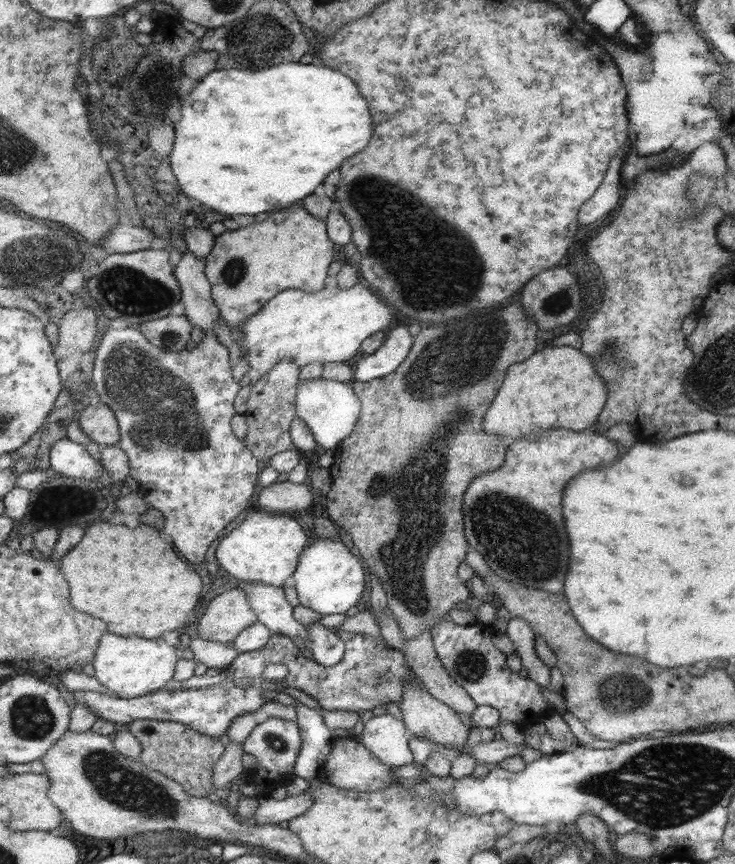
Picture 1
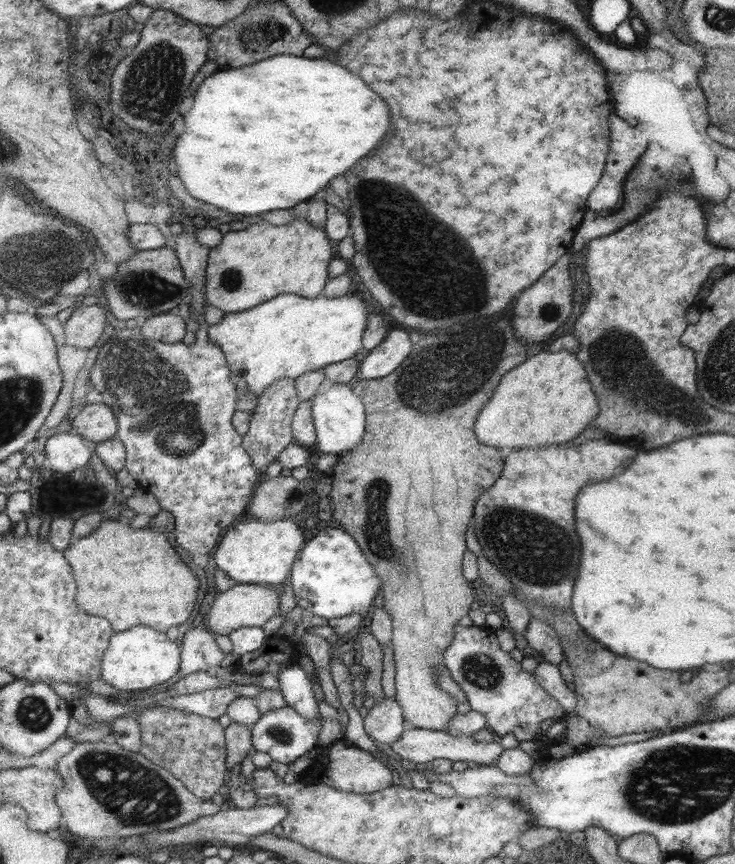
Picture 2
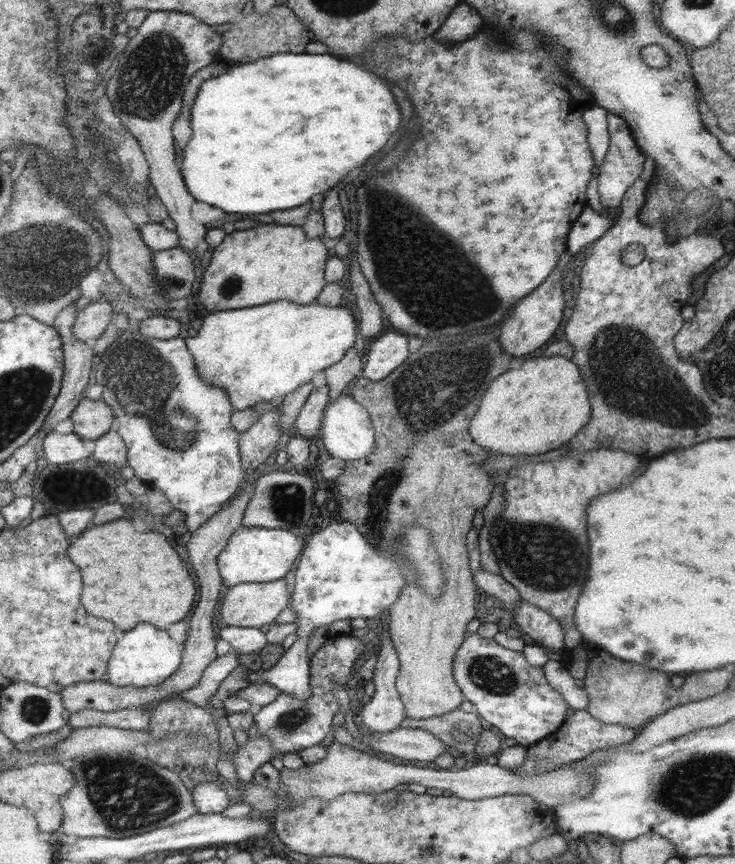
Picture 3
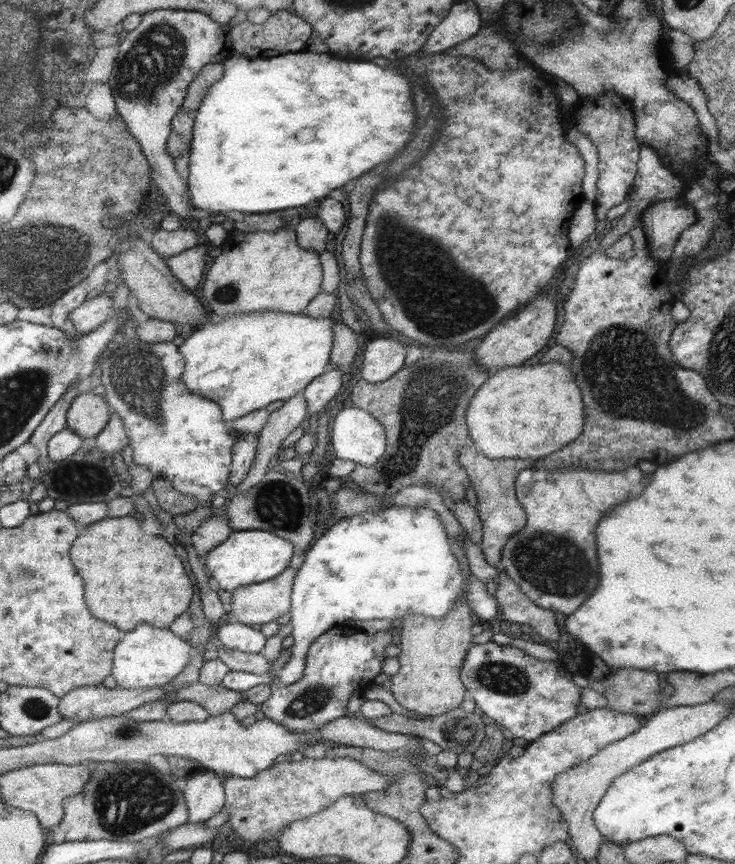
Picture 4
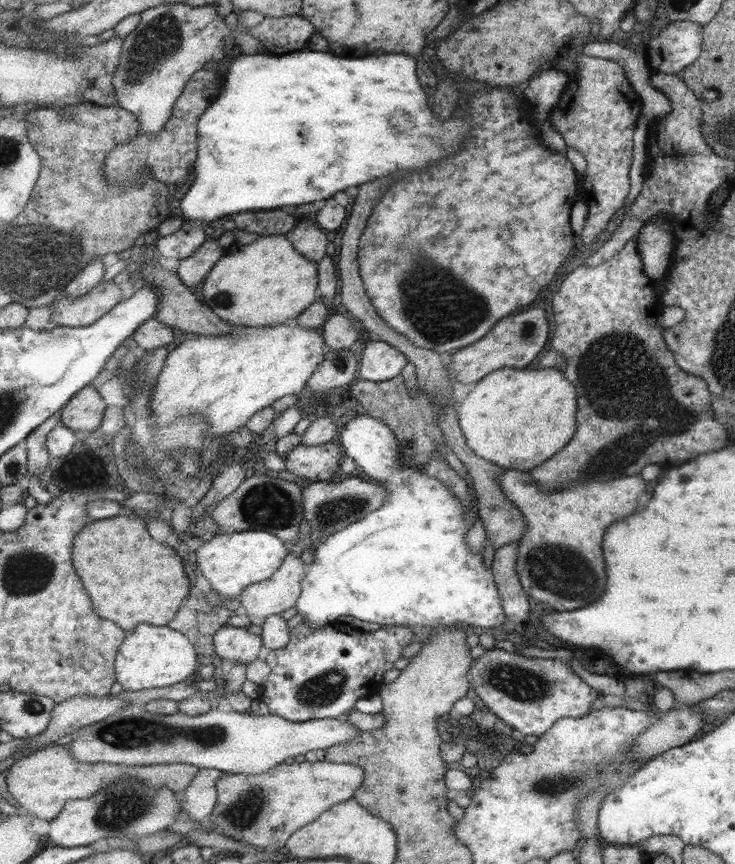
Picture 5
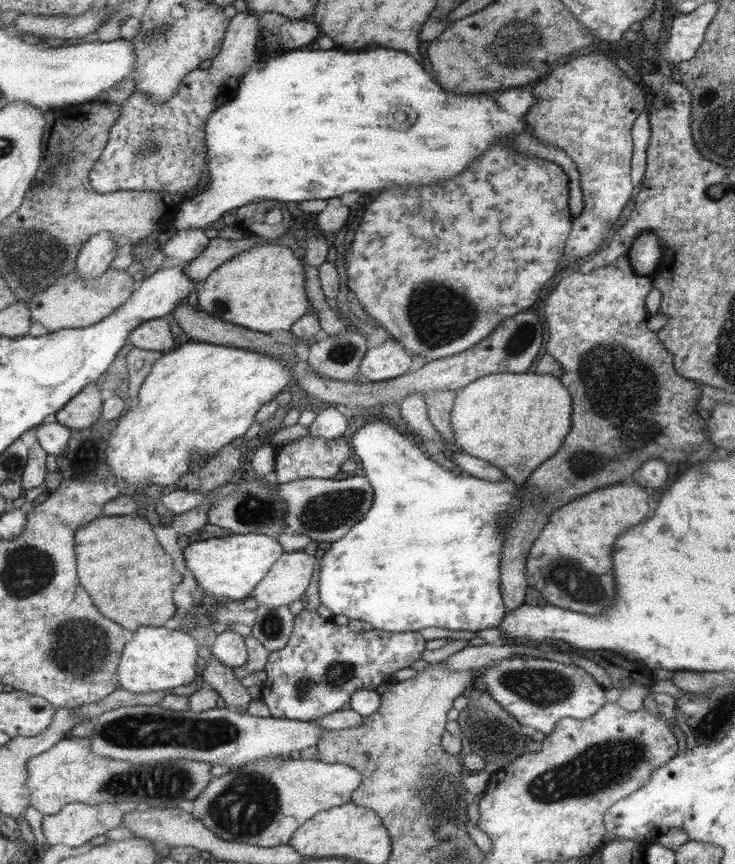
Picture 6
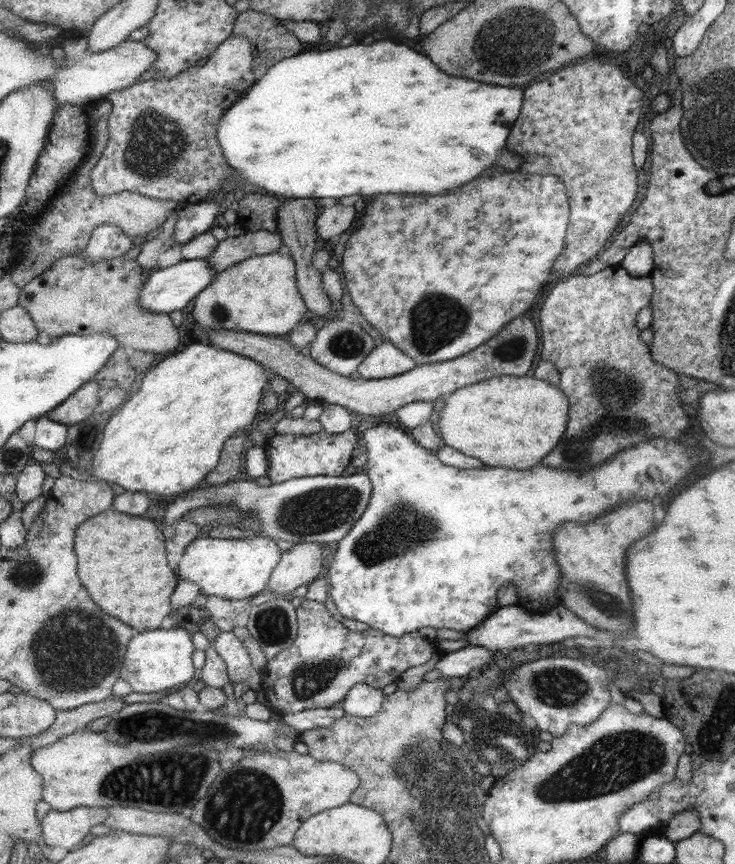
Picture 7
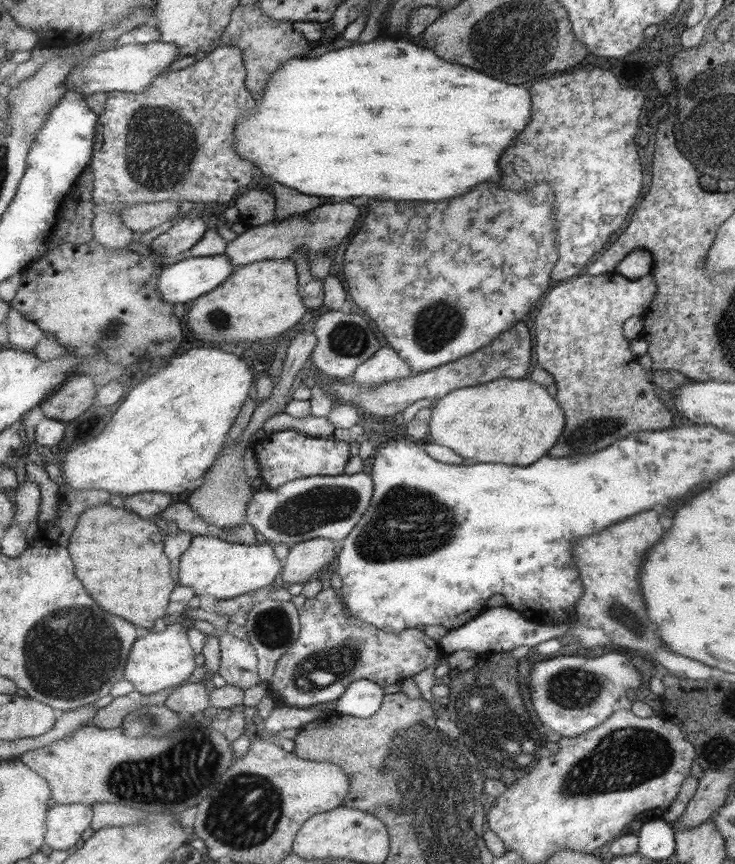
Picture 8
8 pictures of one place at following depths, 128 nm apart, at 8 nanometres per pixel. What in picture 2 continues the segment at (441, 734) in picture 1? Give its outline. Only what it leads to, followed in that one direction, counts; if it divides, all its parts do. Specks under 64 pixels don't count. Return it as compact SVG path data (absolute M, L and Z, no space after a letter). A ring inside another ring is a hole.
M481 318L479 322L485 324L477 324L477 328L467 328L461 332L453 332L453 334L445 334L445 336L425 336L419 342L416 342L409 356L401 361L401 364L389 373L387 377L377 379L361 379L357 382L353 391L358 395L364 403L365 426L364 436L359 445L353 450L348 450L337 456L336 464L329 476L331 481L331 497L332 497L332 515L340 524L348 535L354 537L358 549L362 550L364 557L372 563L372 567L376 570L376 575L386 582L382 586L382 608L389 615L392 625L392 636L390 643L393 645L393 662L395 669L395 696L396 703L402 708L402 717L407 722L413 724L414 727L423 727L424 729L433 729L445 731L448 722L457 712L455 707L457 701L451 695L441 690L436 683L436 670L444 666L441 653L448 649L453 643L453 630L467 615L467 610L475 598L474 589L468 579L463 575L463 558L465 550L465 528L471 520L474 513L474 506L478 498L497 480L504 468L504 461L501 459L499 449L493 446L483 446L477 441L474 433L474 425L476 418L480 414L480 410L490 400L489 396L493 394L491 388L499 382L499 378L515 368L517 364L521 364L527 356L525 355L526 344L516 338L515 330L507 320L497 320L495 318Z

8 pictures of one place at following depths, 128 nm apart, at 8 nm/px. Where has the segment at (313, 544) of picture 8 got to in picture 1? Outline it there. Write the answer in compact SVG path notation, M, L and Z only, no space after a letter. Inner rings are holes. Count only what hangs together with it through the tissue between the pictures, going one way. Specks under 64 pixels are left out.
M238 588L215 595L202 609L196 622L196 636L212 643L234 641L241 630L257 623L247 595Z

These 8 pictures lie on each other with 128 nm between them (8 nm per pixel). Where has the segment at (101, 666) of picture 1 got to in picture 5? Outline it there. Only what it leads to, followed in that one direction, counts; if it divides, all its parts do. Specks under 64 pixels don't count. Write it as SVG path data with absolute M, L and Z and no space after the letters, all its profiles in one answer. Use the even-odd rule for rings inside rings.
M141 624L127 636L124 646L121 647L116 663L117 680L124 691L129 692L165 688L189 680L191 672L195 670L195 664L197 664L195 650L183 634L173 632L167 626Z

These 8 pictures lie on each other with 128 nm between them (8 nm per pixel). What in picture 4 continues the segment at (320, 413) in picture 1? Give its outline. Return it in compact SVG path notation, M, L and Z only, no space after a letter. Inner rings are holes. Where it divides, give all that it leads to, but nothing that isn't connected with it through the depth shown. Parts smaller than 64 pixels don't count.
M344 407L339 410L328 430L330 440L328 450L332 458L351 460L359 466L371 466L380 460L387 448L384 425L359 407Z

